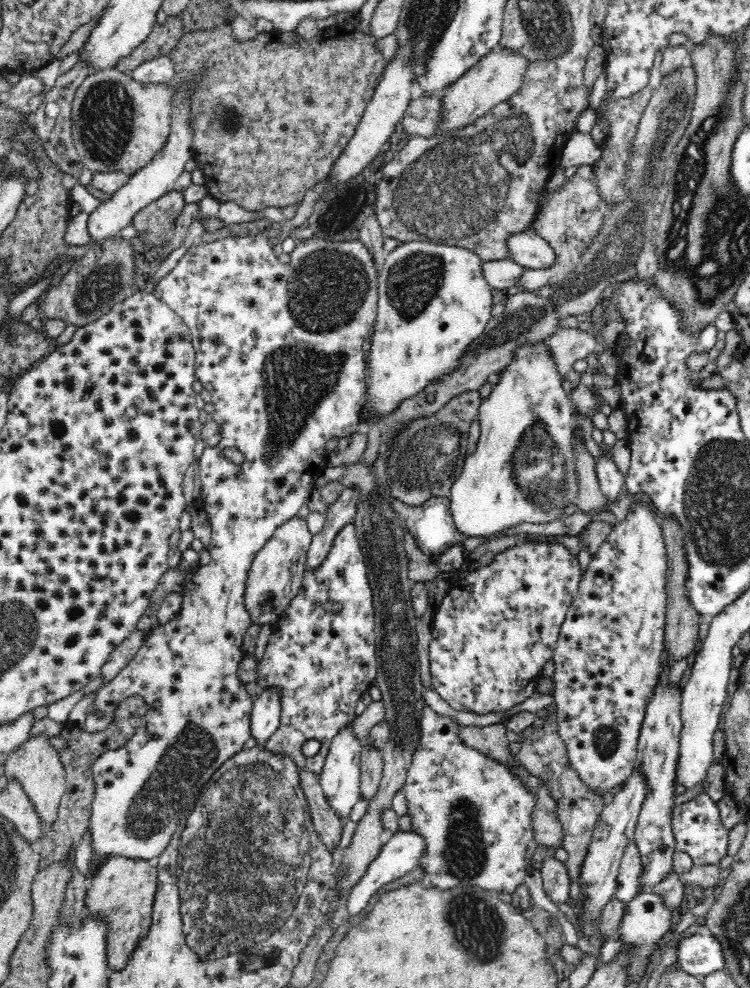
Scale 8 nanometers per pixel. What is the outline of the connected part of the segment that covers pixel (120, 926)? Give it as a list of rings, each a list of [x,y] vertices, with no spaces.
[[[115,856],[92,876],[92,886],[84,894],[85,922],[104,924],[105,961],[112,972],[124,970],[129,958],[152,922],[153,898],[157,888],[156,864]]]

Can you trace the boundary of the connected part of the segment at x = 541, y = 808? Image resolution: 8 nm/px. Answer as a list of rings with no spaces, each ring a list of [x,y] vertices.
[[[525,769],[516,770],[518,777],[524,779],[524,783],[532,789],[539,790],[538,806],[534,812],[534,835],[536,842],[546,848],[560,848],[563,840],[563,831],[556,815],[557,807],[555,801],[550,797],[547,786],[538,778],[530,775]]]

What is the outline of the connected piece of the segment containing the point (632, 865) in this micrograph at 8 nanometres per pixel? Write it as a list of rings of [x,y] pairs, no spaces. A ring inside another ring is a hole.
[[[632,842],[623,852],[619,866],[618,886],[614,890],[614,900],[625,908],[641,890],[640,877],[643,873],[642,857],[638,845]]]

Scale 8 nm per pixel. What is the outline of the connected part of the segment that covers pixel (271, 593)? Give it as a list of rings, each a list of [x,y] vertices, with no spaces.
[[[295,514],[280,524],[274,534],[264,543],[252,561],[247,577],[245,605],[251,614],[251,621],[256,624],[274,624],[303,585],[306,569],[306,552],[313,539],[306,519]]]

